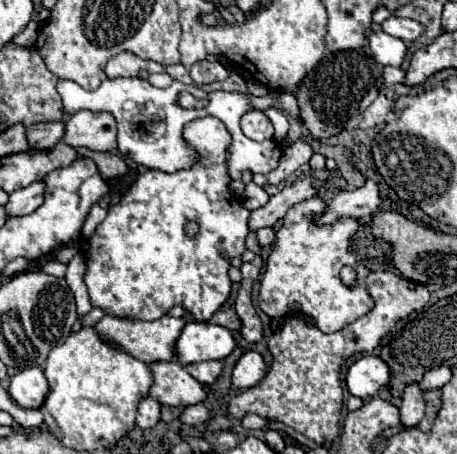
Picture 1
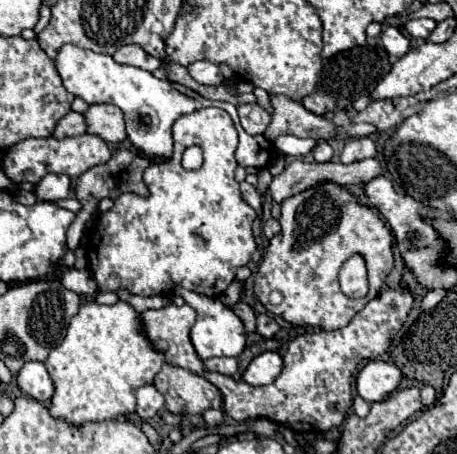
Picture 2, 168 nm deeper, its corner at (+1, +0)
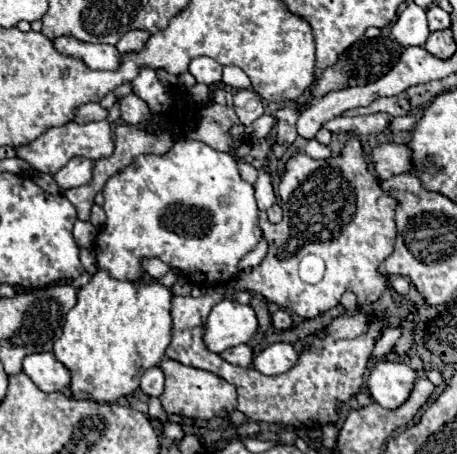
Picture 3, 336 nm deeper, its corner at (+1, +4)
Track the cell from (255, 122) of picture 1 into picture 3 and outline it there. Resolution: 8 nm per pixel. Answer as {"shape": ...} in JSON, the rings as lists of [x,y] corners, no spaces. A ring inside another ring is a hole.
{"shape":[[[236,90],[234,94],[234,110],[242,124],[252,124],[258,116],[264,114],[262,98],[254,90]]]}

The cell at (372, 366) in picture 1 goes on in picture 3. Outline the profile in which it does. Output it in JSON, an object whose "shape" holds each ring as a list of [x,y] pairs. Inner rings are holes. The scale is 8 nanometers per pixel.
{"shape":[[[376,362],[370,376],[368,388],[374,402],[382,408],[394,410],[408,400],[418,374],[404,362]]]}

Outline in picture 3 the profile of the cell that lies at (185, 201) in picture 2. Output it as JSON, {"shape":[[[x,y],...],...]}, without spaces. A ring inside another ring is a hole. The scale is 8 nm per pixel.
{"shape":[[[180,140],[166,154],[142,154],[128,168],[120,170],[104,186],[104,212],[106,226],[96,236],[94,252],[98,258],[98,268],[108,270],[112,278],[136,280],[142,274],[142,258],[160,258],[172,268],[182,270],[194,284],[202,288],[212,288],[226,282],[238,272],[238,262],[254,250],[262,238],[258,226],[258,206],[254,198],[254,186],[240,178],[236,162],[230,154],[210,148],[204,142]]]}

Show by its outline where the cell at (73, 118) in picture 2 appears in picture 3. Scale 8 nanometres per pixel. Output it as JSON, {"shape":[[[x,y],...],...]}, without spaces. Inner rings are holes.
{"shape":[[[84,104],[78,108],[76,112],[76,122],[84,124],[84,122],[94,122],[94,120],[104,120],[108,116],[108,110],[102,104]]]}

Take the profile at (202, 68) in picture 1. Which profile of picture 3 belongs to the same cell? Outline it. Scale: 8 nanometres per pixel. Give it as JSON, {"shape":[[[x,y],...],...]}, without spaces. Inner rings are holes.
{"shape":[[[208,56],[194,58],[188,66],[188,72],[196,78],[196,82],[206,86],[216,86],[222,80],[222,66]]]}

